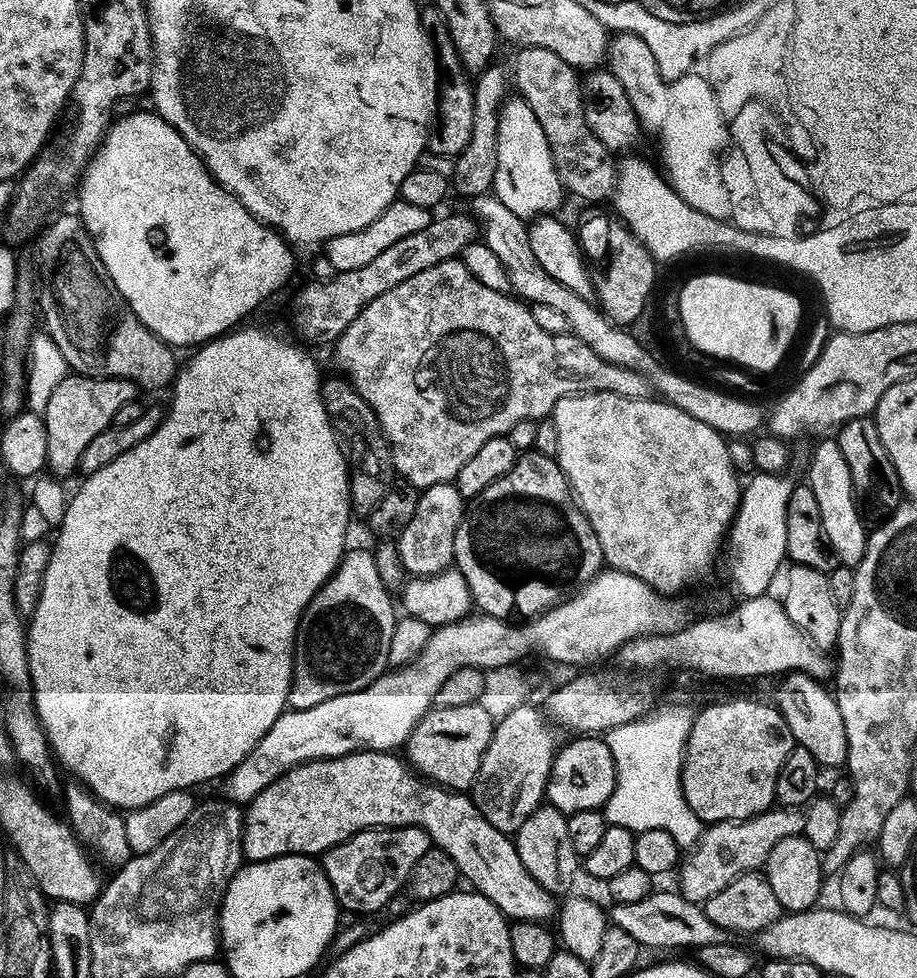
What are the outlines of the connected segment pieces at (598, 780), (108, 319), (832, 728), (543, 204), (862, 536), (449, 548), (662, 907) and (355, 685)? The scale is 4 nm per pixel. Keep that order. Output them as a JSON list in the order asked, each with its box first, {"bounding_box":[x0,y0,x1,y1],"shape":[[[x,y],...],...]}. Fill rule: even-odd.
[{"bounding_box":[547,735,616,814],"shape":[[[581,735],[572,738],[568,745],[561,747],[552,763],[548,779],[547,803],[558,811],[571,814],[578,811],[603,809],[616,785],[616,763],[607,739],[595,735]]]},{"bounding_box":[34,215,178,390],"shape":[[[79,215],[60,216],[45,226],[44,233],[36,240],[34,279],[35,287],[38,289],[38,310],[40,306],[40,316],[44,319],[43,331],[56,344],[67,367],[75,375],[128,380],[140,390],[164,387],[167,389],[175,381],[178,360],[176,364],[177,353],[173,345],[167,344],[165,340],[159,340],[133,312],[121,306],[111,292],[92,236],[84,228],[84,221]]]},{"bounding_box":[774,672,848,767],"shape":[[[804,672],[788,673],[779,682],[774,704],[786,718],[793,741],[799,747],[809,750],[821,767],[843,767],[848,759],[848,746],[845,722],[835,695],[829,689],[827,691],[821,681]]]},{"bounding_box":[492,94,566,218],"shape":[[[518,94],[507,97],[500,108],[497,126],[497,169],[494,170],[492,192],[506,206],[522,218],[535,218],[555,213],[556,207],[566,200],[564,187],[560,185],[558,170],[554,170],[554,158],[542,134],[542,125],[534,110]]]},{"bounding_box":[806,438,868,569],"shape":[[[824,438],[819,442],[821,444],[813,450],[812,461],[808,464],[806,483],[814,490],[814,498],[818,498],[818,514],[822,514],[822,530],[832,555],[841,565],[855,569],[864,557],[868,532],[856,509],[857,493],[854,491],[850,466],[846,466],[846,458],[842,458],[842,450],[838,450],[838,442],[834,438]]]},{"bounding_box":[398,483,465,576],"shape":[[[455,483],[435,484],[420,492],[414,518],[406,522],[398,537],[400,561],[405,573],[412,576],[433,576],[453,563],[454,534],[464,519],[465,511],[465,497],[460,495]]]},{"bounding_box":[610,891,727,948],"shape":[[[653,891],[639,902],[616,904],[610,910],[610,920],[634,941],[648,948],[697,948],[727,941],[727,933],[714,926],[703,910],[703,907],[695,901],[685,900],[677,891],[659,892]]]},{"bounding_box":[289,548,398,709],"shape":[[[360,548],[345,551],[335,572],[304,607],[304,615],[296,627],[289,709],[318,706],[326,698],[362,690],[384,675],[389,667],[390,634],[394,634],[398,619],[388,596],[389,589],[378,578],[378,566],[374,566],[371,551],[363,552]]]}]

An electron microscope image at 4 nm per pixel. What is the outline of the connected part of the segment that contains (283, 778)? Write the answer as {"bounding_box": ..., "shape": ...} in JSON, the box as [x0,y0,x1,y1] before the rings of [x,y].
{"bounding_box":[244,751,556,922],"shape":[[[360,751],[360,752],[351,752],[349,756],[339,756],[338,758],[334,758],[333,760],[308,760],[304,764],[299,764],[297,768],[290,769],[289,772],[284,772],[280,776],[277,776],[274,782],[270,782],[270,786],[266,786],[266,790],[262,790],[259,792],[255,798],[247,805],[246,811],[244,812],[244,859],[245,861],[256,863],[262,860],[272,860],[274,857],[282,857],[282,856],[290,856],[290,855],[297,855],[297,856],[306,856],[309,858],[316,858],[319,857],[322,853],[328,851],[331,848],[336,847],[337,845],[341,844],[343,840],[348,840],[351,836],[355,836],[357,832],[363,832],[369,828],[405,828],[405,827],[417,827],[422,829],[432,840],[432,843],[435,847],[440,848],[442,850],[446,850],[446,854],[450,856],[450,858],[454,859],[455,865],[458,866],[459,872],[461,877],[466,881],[468,880],[471,884],[469,884],[475,891],[479,892],[483,899],[491,901],[491,903],[495,906],[496,910],[506,918],[510,919],[514,922],[544,922],[547,921],[546,918],[552,917],[555,915],[556,912],[556,901],[554,902],[553,899],[555,897],[545,891],[544,888],[541,887],[536,880],[532,879],[529,872],[526,871],[525,867],[522,866],[522,860],[518,856],[517,848],[515,841],[506,833],[503,829],[491,820],[488,820],[484,815],[481,814],[481,811],[478,810],[476,803],[473,802],[472,798],[463,792],[455,792],[452,789],[445,789],[440,785],[433,784],[431,781],[425,780],[422,776],[418,775],[401,757],[400,759],[396,758],[393,753],[389,752],[378,752],[378,751]]]}

